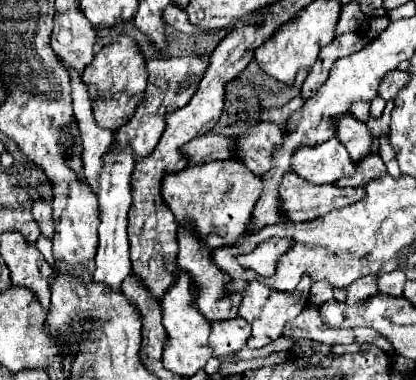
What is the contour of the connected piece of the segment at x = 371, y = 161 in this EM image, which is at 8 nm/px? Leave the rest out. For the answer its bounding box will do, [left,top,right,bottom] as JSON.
[336,155,386,187]

